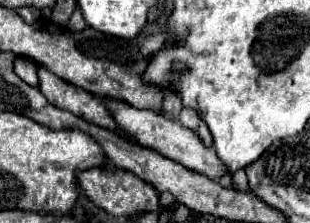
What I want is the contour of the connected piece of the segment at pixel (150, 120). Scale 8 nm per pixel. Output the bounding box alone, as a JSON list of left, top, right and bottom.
[102,99,230,179]

